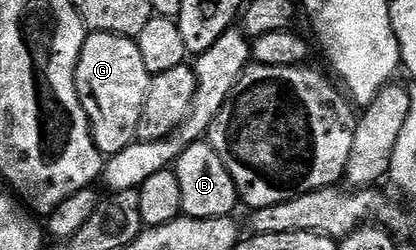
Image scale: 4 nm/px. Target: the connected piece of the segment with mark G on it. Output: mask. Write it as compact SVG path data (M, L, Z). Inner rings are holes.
M91 32L81 49L74 75L78 97L100 153L109 157L120 153L120 149L128 149L128 145L137 140L136 125L140 125L144 97L148 97L148 85L152 78L148 69L144 69L144 57L137 42L122 35Z

